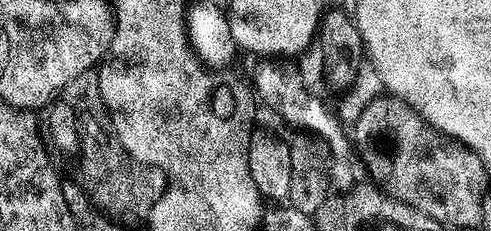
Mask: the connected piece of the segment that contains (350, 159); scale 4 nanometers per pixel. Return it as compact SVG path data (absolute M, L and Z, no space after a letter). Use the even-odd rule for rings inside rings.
M264 58L258 62L260 63L254 70L254 80L252 79L257 101L286 123L300 126L299 129L309 133L318 134L328 142L330 150L329 187L337 193L343 193L356 185L361 185L365 181L364 176L367 176L368 170L359 158L359 153L354 147L345 125L333 111L328 112L318 97L312 96L311 92L306 89L300 70L294 64L296 62L288 58Z

